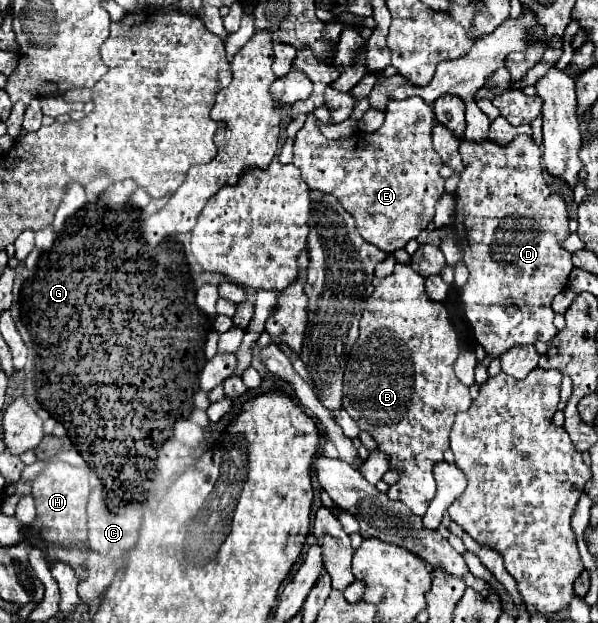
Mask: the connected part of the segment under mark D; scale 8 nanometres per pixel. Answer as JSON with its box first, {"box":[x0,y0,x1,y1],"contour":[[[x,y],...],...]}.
{"box":[453,135,573,359],"contour":[[[519,135],[505,147],[489,139],[461,141],[459,153],[465,171],[461,173],[455,193],[457,215],[453,221],[453,233],[461,243],[463,261],[469,269],[469,279],[463,287],[461,299],[475,339],[491,359],[499,359],[513,345],[533,345],[537,341],[549,343],[557,335],[551,301],[557,293],[567,289],[573,263],[571,253],[561,247],[561,241],[569,235],[567,205],[561,195],[553,195],[551,187],[545,183],[541,149],[531,137]]]}

